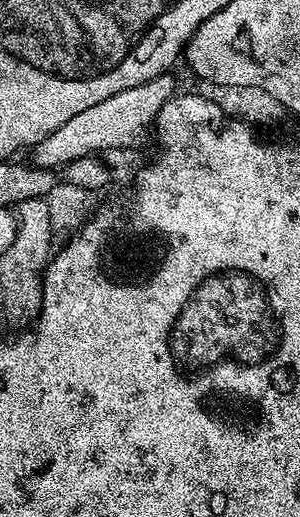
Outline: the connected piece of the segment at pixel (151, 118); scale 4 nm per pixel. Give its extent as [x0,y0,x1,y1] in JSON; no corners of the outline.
[33,71,177,169]

